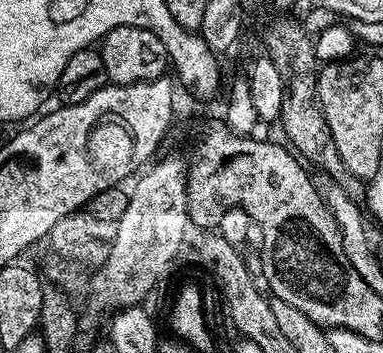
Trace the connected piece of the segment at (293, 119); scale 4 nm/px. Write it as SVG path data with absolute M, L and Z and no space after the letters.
M278 16L264 30L264 46L265 55L276 65L282 80L284 97L281 101L279 123L289 140L287 143L307 163L310 161L322 168L331 177L333 185L338 186L353 203L363 205L367 196L367 181L356 177L344 164L339 149L332 140L326 117L317 102L318 61L311 35L298 18L296 20L290 16Z

